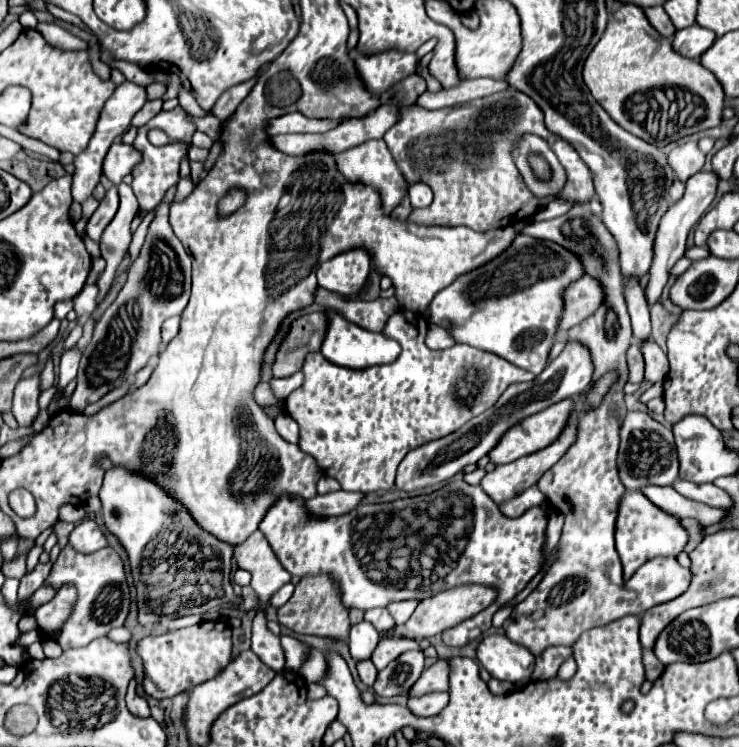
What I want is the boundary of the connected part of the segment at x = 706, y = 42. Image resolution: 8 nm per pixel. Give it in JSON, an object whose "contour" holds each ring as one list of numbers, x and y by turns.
{"contour":[[690,25,688,29,680,29,674,33,674,49,682,57,688,59,700,59,700,55,714,43,716,35,710,29,704,29,700,25]]}

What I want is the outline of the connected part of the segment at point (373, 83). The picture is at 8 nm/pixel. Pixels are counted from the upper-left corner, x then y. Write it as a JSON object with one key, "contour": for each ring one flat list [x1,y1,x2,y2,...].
{"contour":[[354,49,350,57,356,61,364,85,374,93,384,93,404,77,412,75,418,61,416,53,376,53,376,57,360,57]]}

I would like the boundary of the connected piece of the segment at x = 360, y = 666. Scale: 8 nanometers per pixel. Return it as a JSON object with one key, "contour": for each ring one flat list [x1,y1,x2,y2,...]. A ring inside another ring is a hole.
{"contour":[[366,659,366,661,358,661,358,663,356,663,356,669,358,669,358,675,360,675,360,679,362,679,362,683,364,683,366,687,374,685,378,671,376,671,376,667,372,665,370,659]]}

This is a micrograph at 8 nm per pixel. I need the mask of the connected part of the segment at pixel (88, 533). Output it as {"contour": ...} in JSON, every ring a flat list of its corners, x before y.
{"contour":[[84,519,76,529,70,533,70,545,80,553,94,553,108,545,106,535,100,531,96,521]]}

